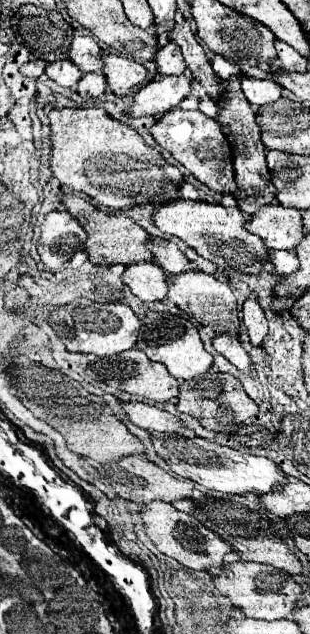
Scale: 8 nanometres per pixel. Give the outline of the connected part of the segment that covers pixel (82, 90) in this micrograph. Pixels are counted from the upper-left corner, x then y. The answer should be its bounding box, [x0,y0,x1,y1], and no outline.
[77,73,107,99]

